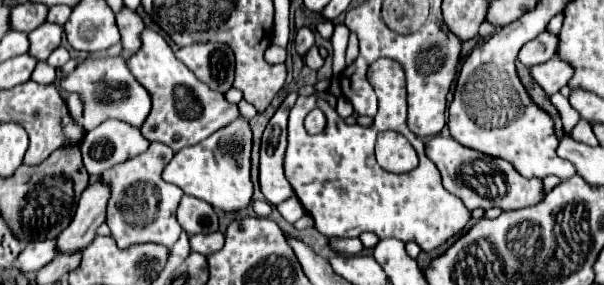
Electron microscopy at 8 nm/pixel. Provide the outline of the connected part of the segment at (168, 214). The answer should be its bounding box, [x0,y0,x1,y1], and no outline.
[102,142,184,248]

